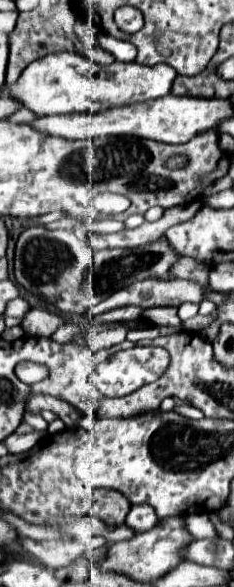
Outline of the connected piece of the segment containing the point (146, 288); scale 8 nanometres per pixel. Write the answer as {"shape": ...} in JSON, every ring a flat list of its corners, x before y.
{"shape":[[145,279,143,283,133,283,123,291,115,291,115,295,107,297,103,303,95,305,89,311,89,317,99,313,123,307,123,305,137,305,137,307,159,307,159,305,173,305,179,307,185,301,201,303,205,299,205,291,193,281,181,279]]}

